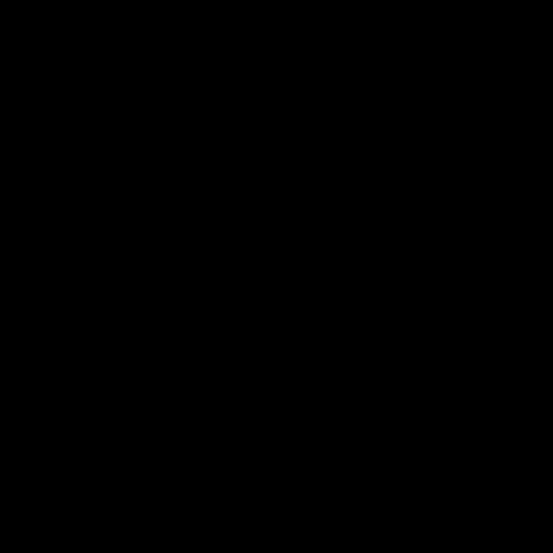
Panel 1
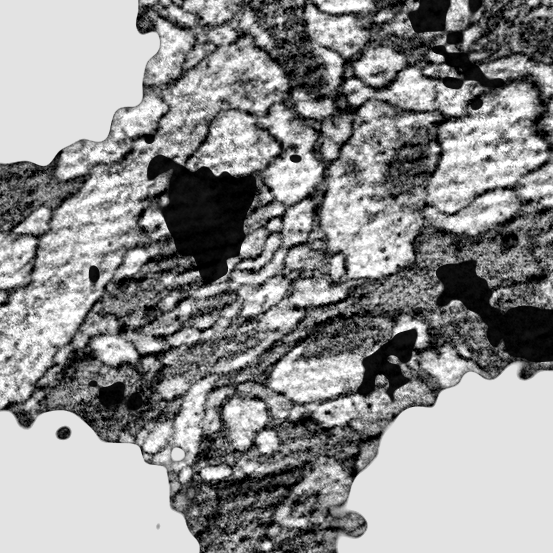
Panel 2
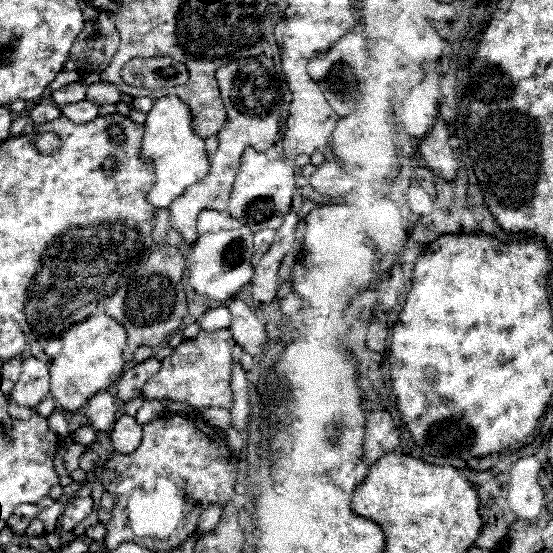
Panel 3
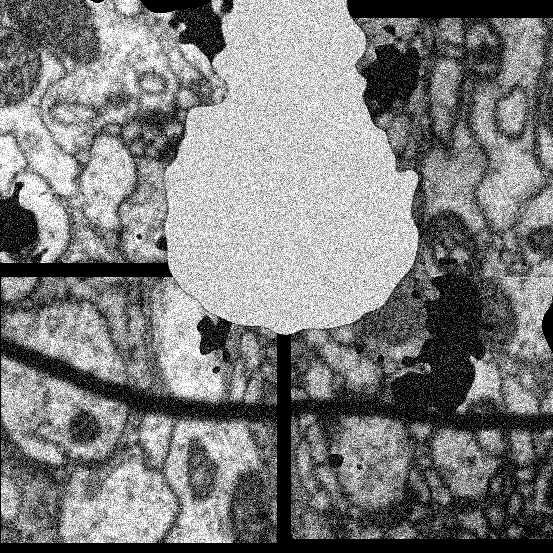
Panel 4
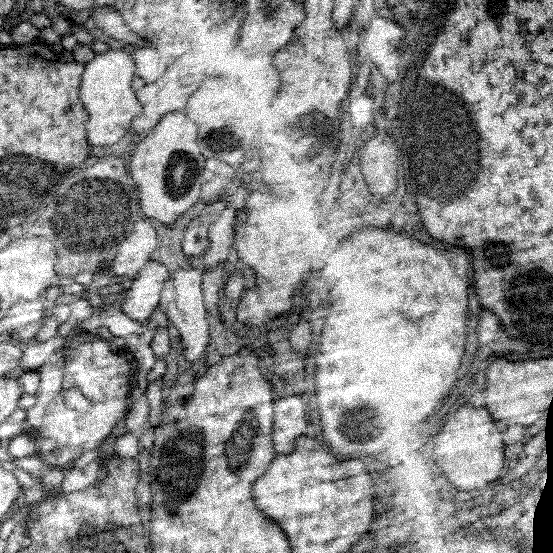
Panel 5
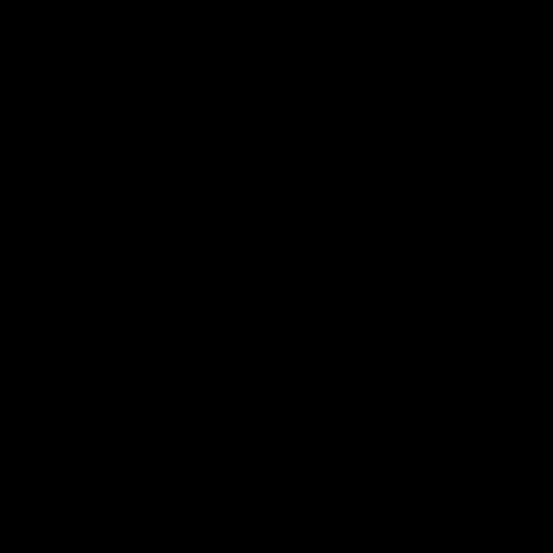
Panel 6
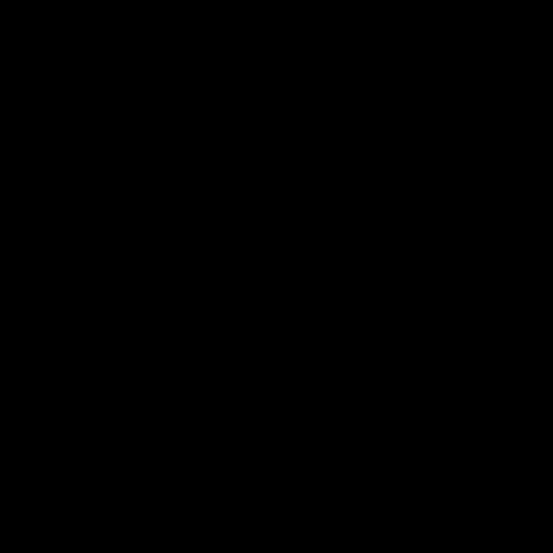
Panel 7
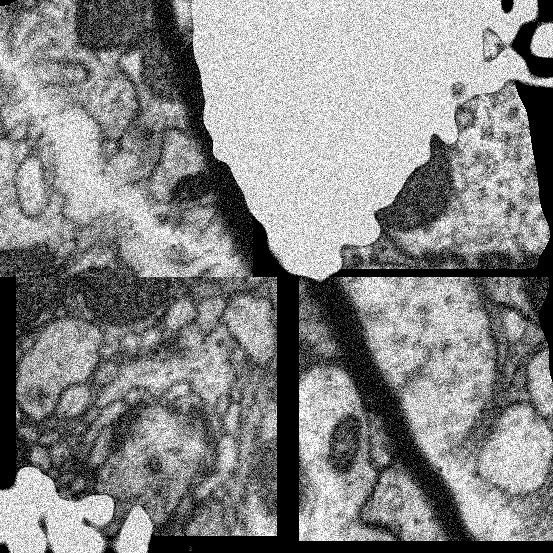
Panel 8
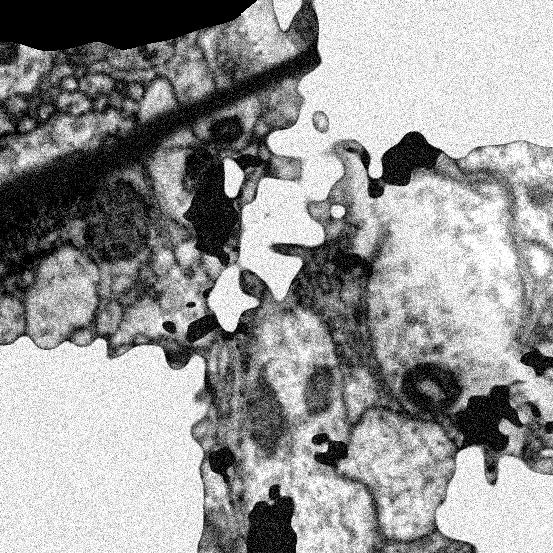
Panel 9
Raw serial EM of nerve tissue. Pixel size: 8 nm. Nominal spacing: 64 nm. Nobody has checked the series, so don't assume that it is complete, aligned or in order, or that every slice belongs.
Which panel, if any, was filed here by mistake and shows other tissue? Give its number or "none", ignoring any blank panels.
2

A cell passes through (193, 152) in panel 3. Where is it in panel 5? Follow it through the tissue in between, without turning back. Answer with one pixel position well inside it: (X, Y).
(106, 92)

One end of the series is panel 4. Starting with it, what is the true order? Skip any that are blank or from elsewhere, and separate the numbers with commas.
4, 5, 8, 9, 3

